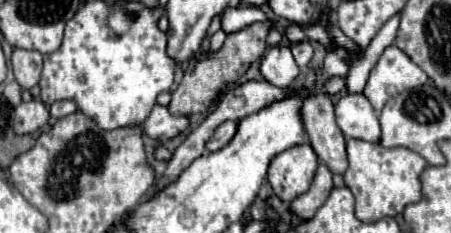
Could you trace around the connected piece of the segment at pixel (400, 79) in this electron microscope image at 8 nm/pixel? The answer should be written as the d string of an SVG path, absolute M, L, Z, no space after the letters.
M388 46L370 72L364 96L370 100L372 108L380 112L388 98L408 88L422 86L426 80L426 72L416 66L398 46Z

